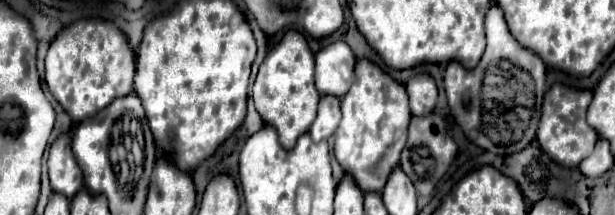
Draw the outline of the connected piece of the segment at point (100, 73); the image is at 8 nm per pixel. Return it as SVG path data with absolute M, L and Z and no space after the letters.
M80 19L60 31L46 55L46 85L56 101L66 109L72 121L84 121L108 107L116 97L132 91L134 51L126 35L112 23L102 19Z

